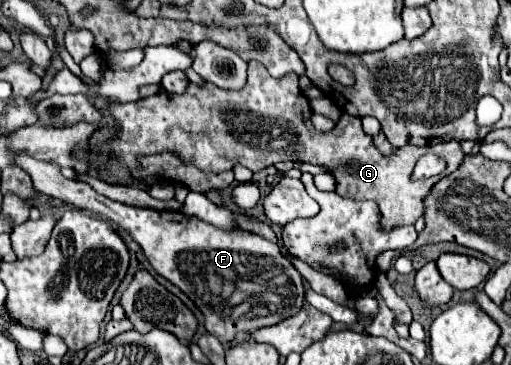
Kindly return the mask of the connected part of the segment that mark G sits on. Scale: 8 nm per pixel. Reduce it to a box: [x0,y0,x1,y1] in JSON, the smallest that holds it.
[79,61,465,231]

